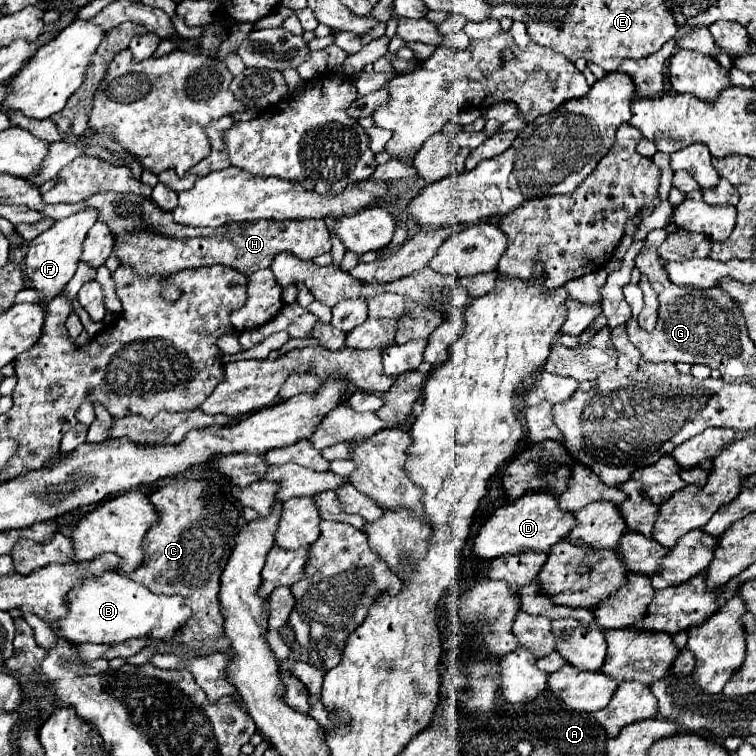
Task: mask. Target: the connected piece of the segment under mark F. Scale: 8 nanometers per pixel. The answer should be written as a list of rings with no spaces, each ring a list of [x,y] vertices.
[[[83,209],[71,217],[57,221],[51,229],[47,229],[45,233],[41,233],[29,243],[27,257],[25,257],[25,265],[27,265],[25,275],[31,281],[29,287],[37,291],[39,303],[49,303],[51,299],[55,299],[65,289],[65,285],[71,281],[79,265],[81,245],[85,241],[87,231],[93,225],[95,225],[95,209]]]

